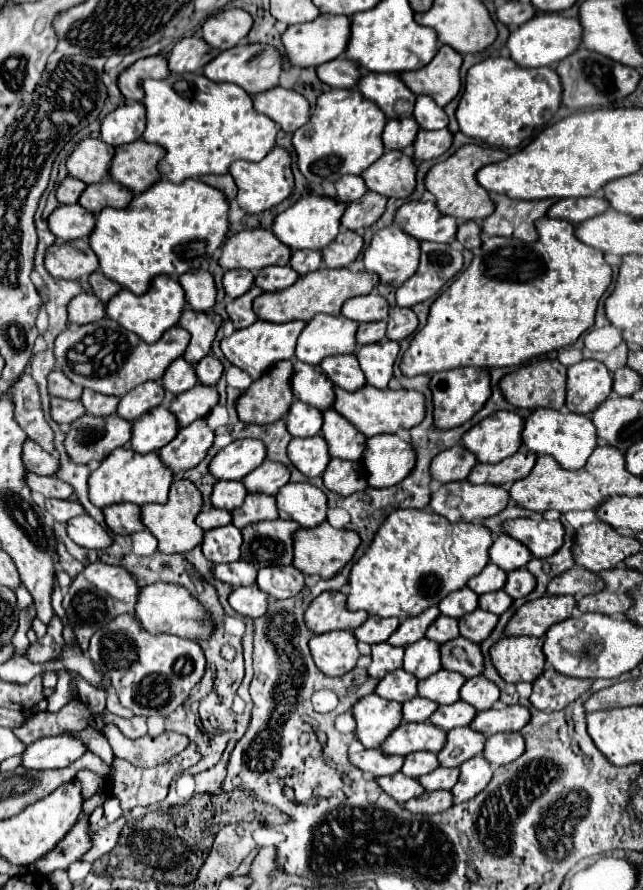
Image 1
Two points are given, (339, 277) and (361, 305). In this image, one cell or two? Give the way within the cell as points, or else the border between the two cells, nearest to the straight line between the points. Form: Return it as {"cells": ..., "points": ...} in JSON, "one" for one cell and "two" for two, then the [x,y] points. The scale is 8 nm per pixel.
{"cells":"two","points":[[341,315],[342,306],[349,299],[355,298],[356,296],[368,295],[376,290]]}

